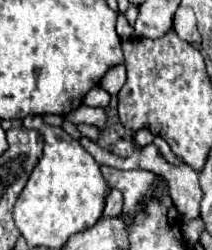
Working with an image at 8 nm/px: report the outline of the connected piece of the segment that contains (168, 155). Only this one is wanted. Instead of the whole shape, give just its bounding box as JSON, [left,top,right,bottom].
[153,135,181,163]

